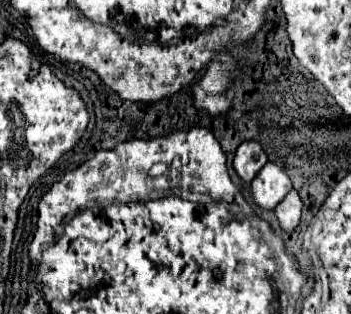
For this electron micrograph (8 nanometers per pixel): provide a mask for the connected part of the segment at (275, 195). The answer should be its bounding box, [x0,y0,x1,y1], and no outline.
[251,162,291,208]

